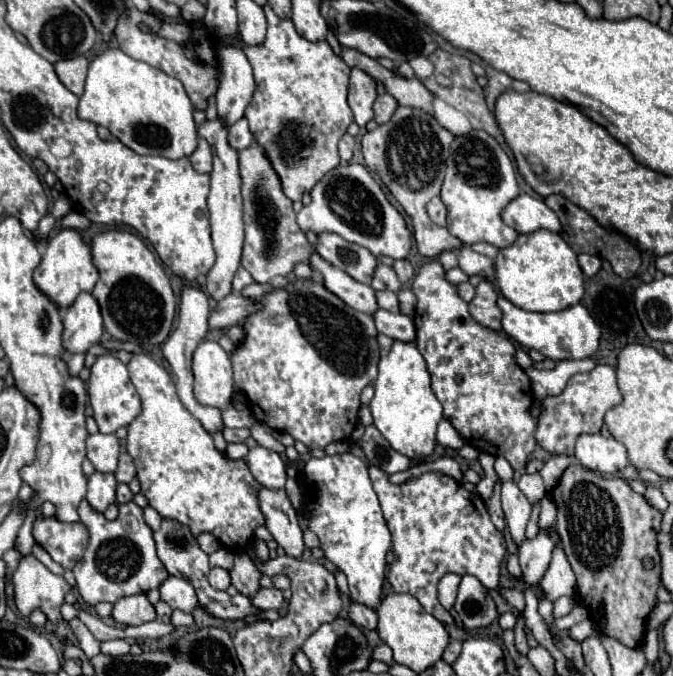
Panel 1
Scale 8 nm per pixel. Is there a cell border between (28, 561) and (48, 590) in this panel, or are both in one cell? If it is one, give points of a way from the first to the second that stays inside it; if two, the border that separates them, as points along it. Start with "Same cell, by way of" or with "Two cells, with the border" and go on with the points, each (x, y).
Same cell, by way of (41, 571)

